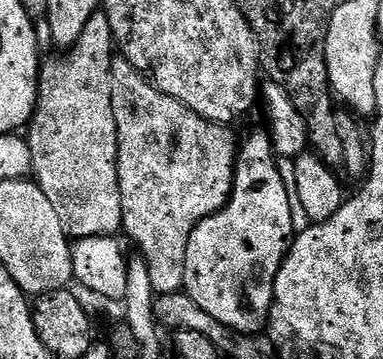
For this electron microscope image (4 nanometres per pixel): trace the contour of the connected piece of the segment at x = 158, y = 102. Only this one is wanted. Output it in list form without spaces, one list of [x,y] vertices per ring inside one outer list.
[[[116,57],[113,61],[113,117],[117,117],[117,141],[119,142],[119,156],[117,157],[117,169],[119,170],[119,184],[121,185],[121,209],[123,210],[122,230],[127,231],[129,238],[135,242],[138,254],[149,265],[149,281],[153,281],[153,289],[156,296],[172,295],[183,291],[183,278],[185,277],[185,249],[193,229],[205,217],[215,215],[231,199],[231,186],[235,184],[235,157],[237,154],[237,139],[230,135],[228,128],[221,123],[210,123],[197,113],[193,113],[181,101],[161,93],[151,82],[146,74],[139,72],[128,59]]]

